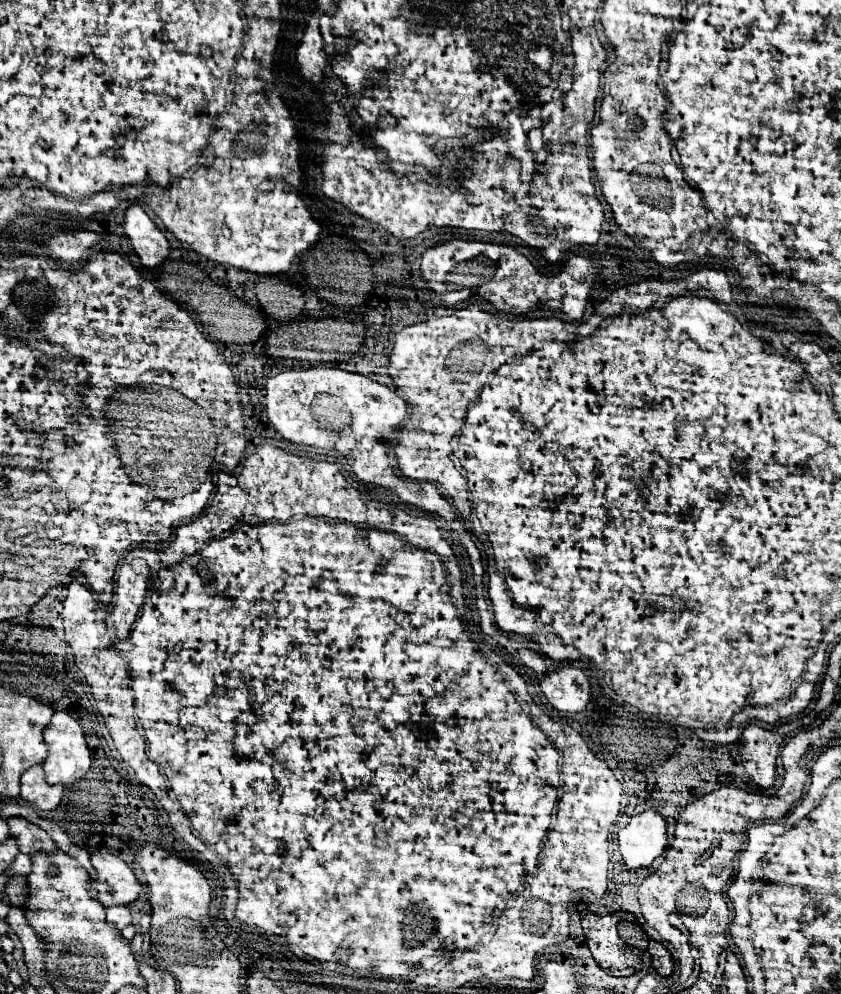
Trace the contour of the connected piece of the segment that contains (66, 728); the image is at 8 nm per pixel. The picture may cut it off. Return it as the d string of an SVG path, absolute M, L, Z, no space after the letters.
M57 711L49 723L49 727L45 729L45 743L49 747L49 755L43 763L43 769L45 769L45 781L51 783L51 785L71 785L75 783L77 779L85 777L85 773L91 769L91 763L93 763L93 755L91 755L91 749L87 747L87 741L85 741L85 735L83 735L83 729L81 725L65 711Z

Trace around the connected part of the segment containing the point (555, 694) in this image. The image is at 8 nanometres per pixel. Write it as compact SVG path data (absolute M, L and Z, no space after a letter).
M565 667L549 673L541 681L541 691L547 701L563 713L577 713L591 701L591 683L581 669Z

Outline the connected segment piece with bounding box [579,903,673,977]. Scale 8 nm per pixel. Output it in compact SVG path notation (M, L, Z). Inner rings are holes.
M579 903L579 911L583 915L581 925L583 925L585 941L587 941L589 949L591 949L593 959L597 961L597 965L603 971L607 971L609 975L615 975L615 977L629 977L635 971L641 971L645 967L653 967L661 975L671 975L671 971L673 971L673 957L671 957L671 953L665 947L661 947L661 945L651 945L649 949L631 947L617 933L617 915L611 915L611 913L607 913L607 915L591 913L585 903Z

